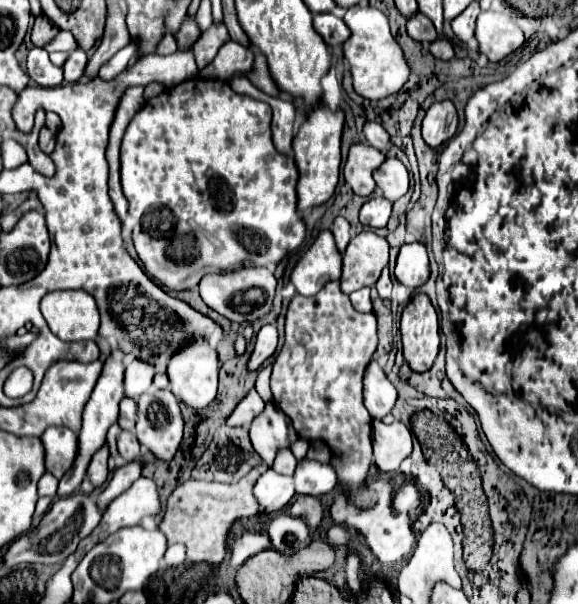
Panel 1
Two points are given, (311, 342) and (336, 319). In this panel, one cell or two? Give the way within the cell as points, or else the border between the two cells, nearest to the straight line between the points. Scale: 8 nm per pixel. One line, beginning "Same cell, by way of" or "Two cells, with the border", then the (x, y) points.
Same cell, by way of (334, 341)

